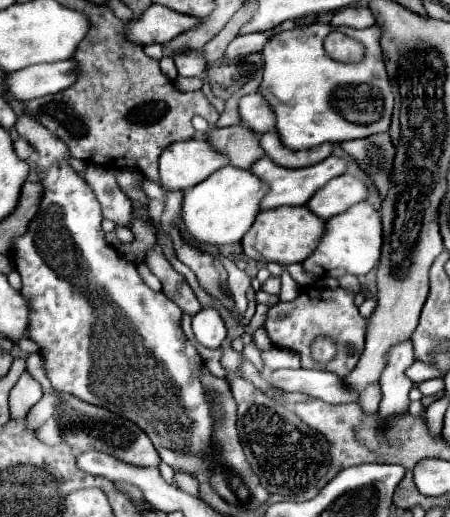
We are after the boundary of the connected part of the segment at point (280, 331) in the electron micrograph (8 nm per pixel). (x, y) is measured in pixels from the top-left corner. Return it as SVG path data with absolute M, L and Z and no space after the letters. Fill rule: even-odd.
M323 287L313 288L311 293L302 292L293 301L279 301L277 305L269 307L267 319L265 319L265 329L275 347L291 349L301 355L301 367L313 369L315 365L327 365L321 369L335 371L337 375L347 377L355 369L355 365L365 349L365 331L367 331L367 319L359 315L359 309L355 307L353 297L355 297L355 293L347 291L343 287L327 291ZM321 335L331 337L337 345L337 355L329 363L317 363L311 357L311 343Z

